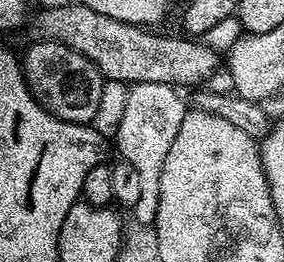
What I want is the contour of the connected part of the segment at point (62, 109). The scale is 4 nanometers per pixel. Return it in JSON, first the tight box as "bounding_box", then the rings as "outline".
{"bounding_box":[22,40,105,123],"outline":[[[39,40],[22,55],[26,84],[46,111],[69,123],[93,122],[105,80],[96,65],[83,54],[54,40]]]}

